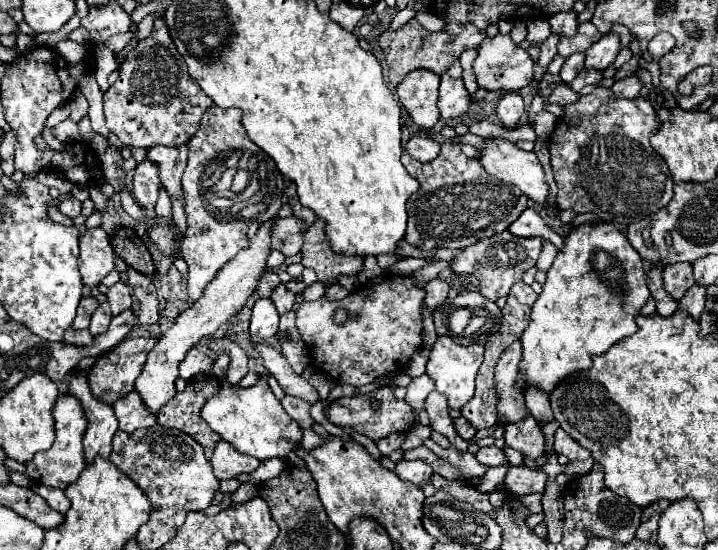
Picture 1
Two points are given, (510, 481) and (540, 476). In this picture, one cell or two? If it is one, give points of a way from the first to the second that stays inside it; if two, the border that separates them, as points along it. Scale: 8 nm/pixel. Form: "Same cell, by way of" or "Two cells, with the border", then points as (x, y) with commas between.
Same cell, by way of (525, 480)

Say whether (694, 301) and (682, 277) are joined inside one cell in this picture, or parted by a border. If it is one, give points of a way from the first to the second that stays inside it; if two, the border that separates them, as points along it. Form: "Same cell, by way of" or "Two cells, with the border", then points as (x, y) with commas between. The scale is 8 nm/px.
Two cells, with the border (679, 302), (680, 299), (683, 299), (683, 296), (686, 294), (686, 291), (688, 291), (690, 287), (693, 287), (696, 284)

